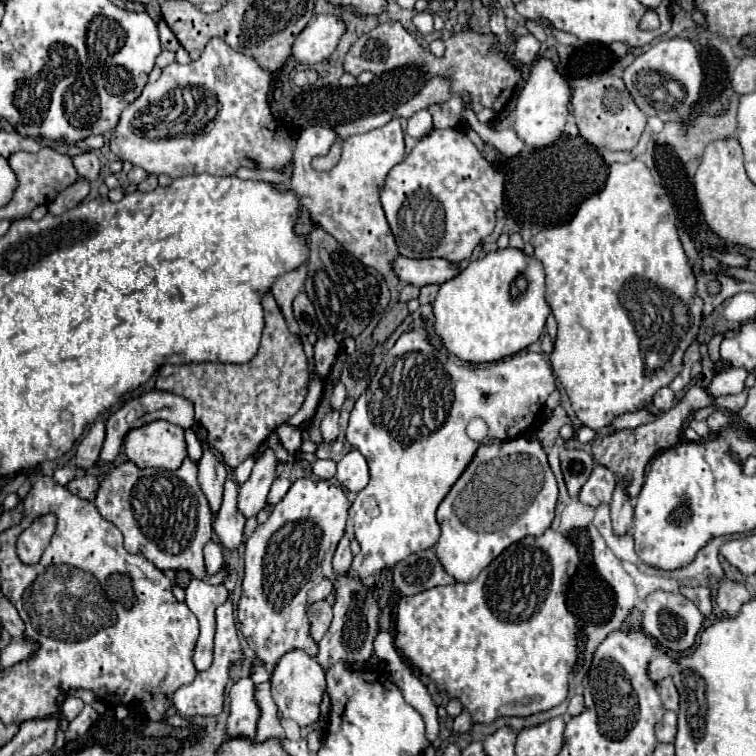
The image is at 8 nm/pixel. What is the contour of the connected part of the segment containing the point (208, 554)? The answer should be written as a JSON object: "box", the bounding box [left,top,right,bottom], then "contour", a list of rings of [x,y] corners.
{"box":[204,542,222,566],"contour":[[[208,542],[208,546],[204,548],[204,558],[206,566],[222,566],[222,546]]]}

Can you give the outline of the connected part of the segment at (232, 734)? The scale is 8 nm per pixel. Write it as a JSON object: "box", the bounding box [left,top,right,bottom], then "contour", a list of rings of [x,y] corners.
{"box":[228,678,256,740],"contour":[[[240,678],[236,680],[236,684],[232,684],[230,688],[230,716],[228,716],[228,738],[250,738],[254,740],[254,734],[256,734],[256,700],[252,698],[254,694],[254,682],[250,678]]]}

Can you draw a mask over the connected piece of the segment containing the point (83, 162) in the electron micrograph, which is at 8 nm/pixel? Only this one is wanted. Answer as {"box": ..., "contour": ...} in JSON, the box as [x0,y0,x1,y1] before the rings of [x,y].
{"box":[74,154,100,180],"contour":[[[80,154],[74,158],[74,166],[78,170],[78,174],[86,180],[96,180],[100,176],[100,162],[96,158],[96,154]]]}

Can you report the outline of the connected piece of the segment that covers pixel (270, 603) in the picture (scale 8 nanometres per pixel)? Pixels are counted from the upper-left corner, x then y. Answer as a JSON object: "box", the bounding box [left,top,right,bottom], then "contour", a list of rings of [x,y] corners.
{"box":[238,478,350,670],"contour":[[[300,478],[274,506],[268,522],[260,524],[246,542],[238,622],[248,646],[268,670],[290,650],[300,648],[310,656],[318,652],[318,644],[310,636],[306,610],[334,588],[332,554],[344,536],[348,508],[350,502],[340,486],[328,480]]]}

